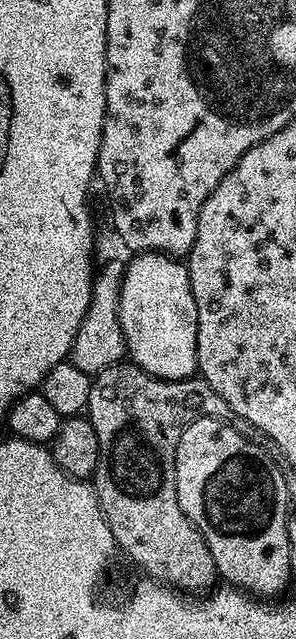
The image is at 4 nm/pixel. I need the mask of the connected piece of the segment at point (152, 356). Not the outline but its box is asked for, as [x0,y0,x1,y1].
[119,252,199,380]

